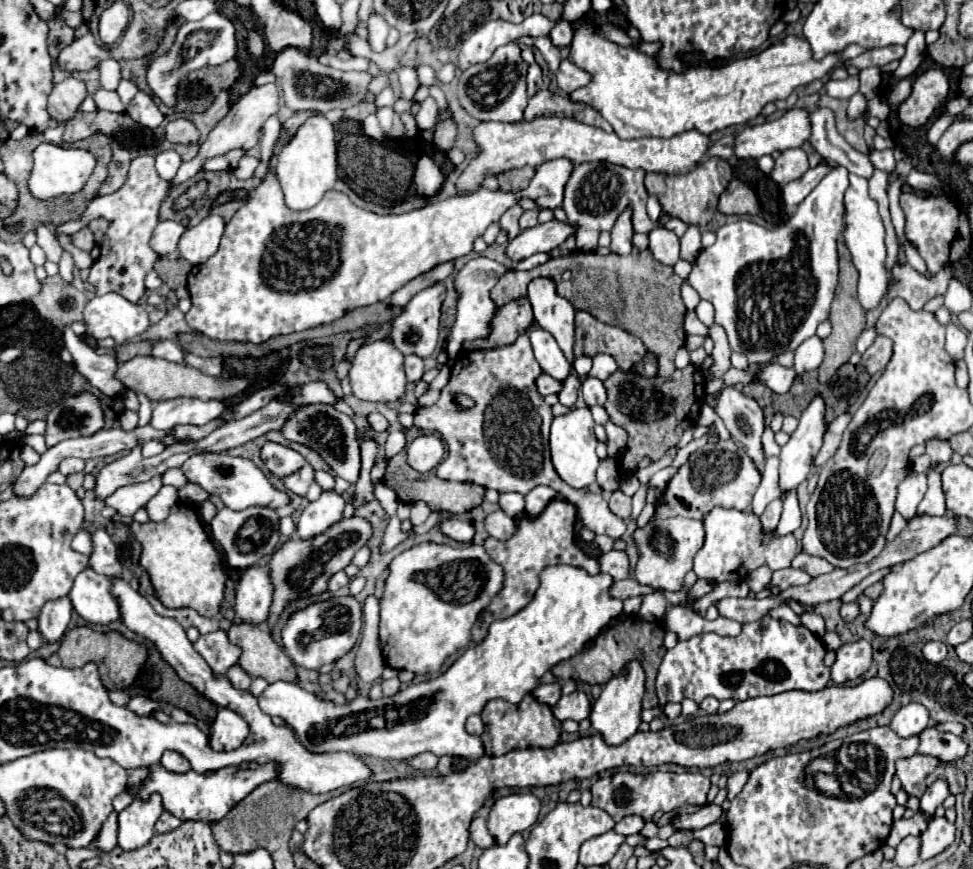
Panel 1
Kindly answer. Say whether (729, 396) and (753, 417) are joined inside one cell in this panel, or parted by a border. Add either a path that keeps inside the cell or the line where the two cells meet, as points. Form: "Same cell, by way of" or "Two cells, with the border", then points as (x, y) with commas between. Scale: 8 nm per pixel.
Same cell, by way of (740, 406)

